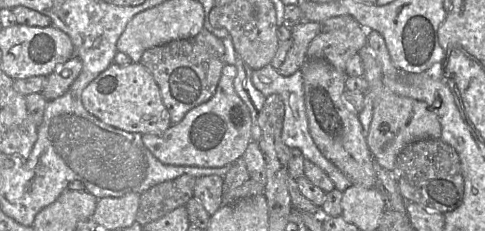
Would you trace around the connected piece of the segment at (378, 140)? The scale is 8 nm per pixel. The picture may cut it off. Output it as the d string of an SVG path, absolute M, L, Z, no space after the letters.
M369 45L359 50L364 67L364 78L373 99L373 117L366 141L376 163L392 171L400 152L409 144L423 139L440 139L441 125L434 110L425 102L399 95L383 82L383 72L375 53Z

